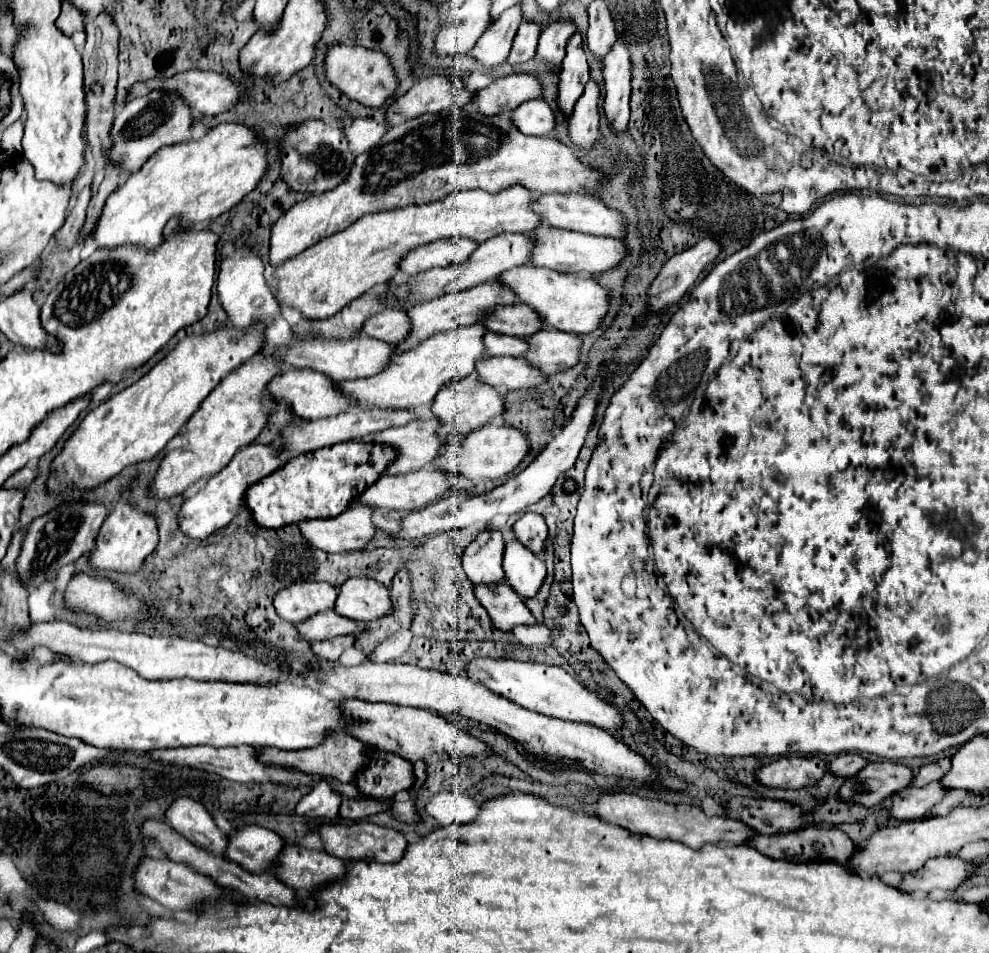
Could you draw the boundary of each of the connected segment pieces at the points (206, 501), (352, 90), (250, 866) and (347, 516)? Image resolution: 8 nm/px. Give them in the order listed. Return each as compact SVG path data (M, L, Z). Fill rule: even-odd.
M247 445L245 449L241 449L227 467L223 467L223 471L219 471L217 475L213 475L203 489L197 491L197 495L187 497L181 505L181 511L177 515L177 523L179 529L189 537L189 539L207 539L209 535L213 535L217 529L225 527L235 515L237 511L243 507L243 497L245 491L257 483L259 479L263 479L265 475L269 475L271 471L279 469L283 463L279 461L279 457L275 455L275 449L271 449L271 445Z
M329 45L325 51L325 79L335 85L349 99L359 101L367 107L381 107L387 97L397 89L397 79L391 67L391 61L379 51L371 51L357 45Z
M243 825L243 827L233 831L223 855L229 861L239 863L249 873L265 873L265 871L271 871L277 865L277 855L283 849L283 845L285 845L285 841L275 831L265 829L261 825Z
M353 505L337 517L301 521L299 533L309 545L325 553L357 551L363 549L375 533L371 515L373 507Z

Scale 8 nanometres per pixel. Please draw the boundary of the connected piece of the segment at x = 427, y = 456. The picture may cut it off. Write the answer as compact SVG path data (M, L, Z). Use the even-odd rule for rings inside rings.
M417 419L409 421L403 427L389 427L385 431L375 433L371 439L373 443L389 445L397 451L395 461L383 473L401 475L427 467L439 455L439 449L445 443L441 437L437 437L437 427L437 419Z

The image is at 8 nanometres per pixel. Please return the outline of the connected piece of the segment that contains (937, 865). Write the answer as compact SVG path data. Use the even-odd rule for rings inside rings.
M935 857L915 873L903 875L897 889L911 895L925 895L933 889L955 889L973 873L973 865L957 857Z

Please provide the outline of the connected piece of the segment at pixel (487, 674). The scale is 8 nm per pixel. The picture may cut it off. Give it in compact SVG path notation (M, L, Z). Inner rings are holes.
M475 657L455 671L459 677L473 679L487 687L489 691L541 715L567 719L567 721L585 721L597 725L605 731L615 731L621 727L621 713L603 701L595 691L583 687L573 675L561 667L543 665L543 663L523 663L515 659L493 659L493 657Z

